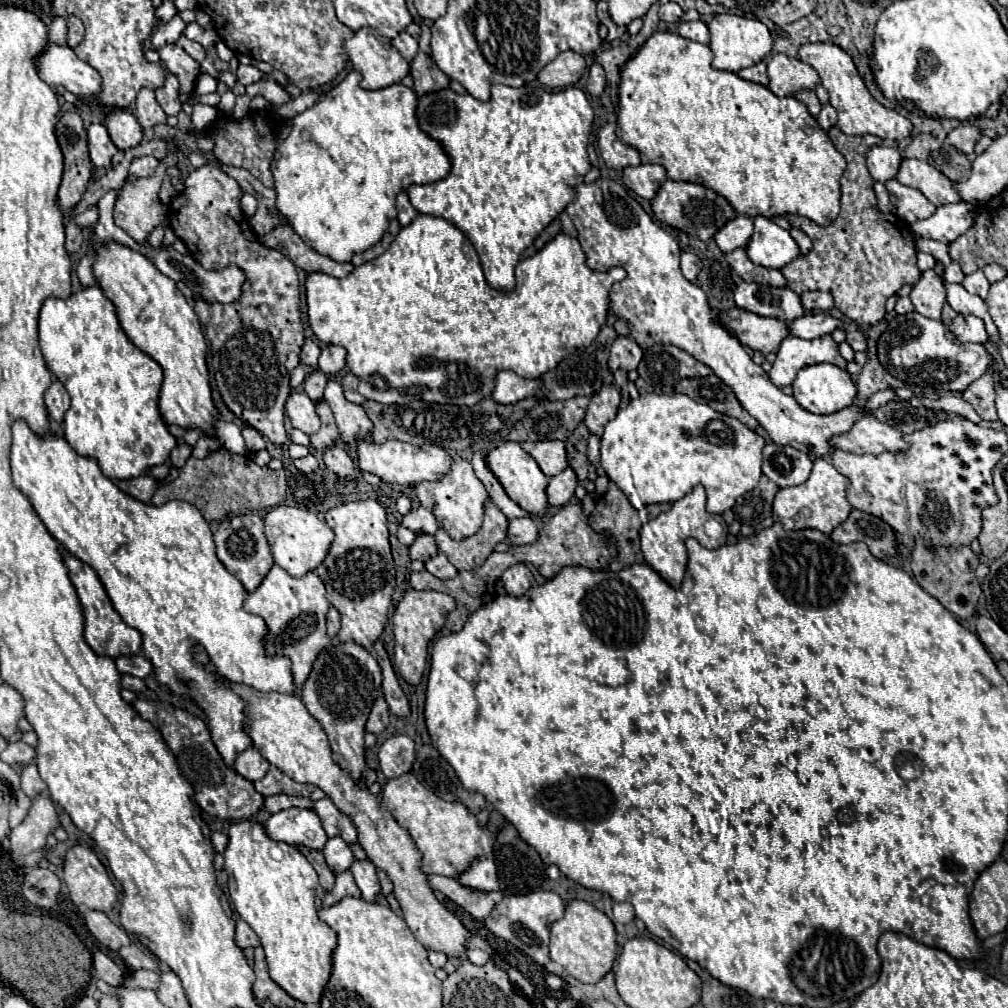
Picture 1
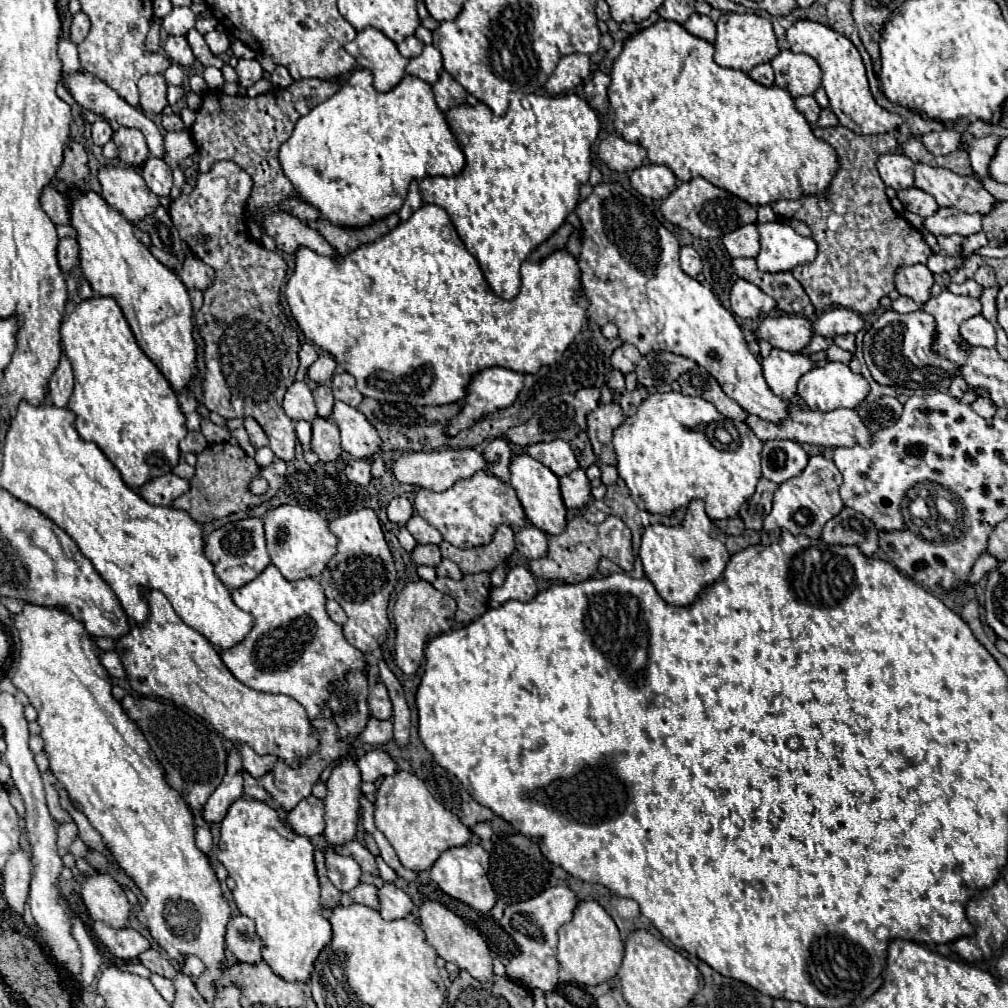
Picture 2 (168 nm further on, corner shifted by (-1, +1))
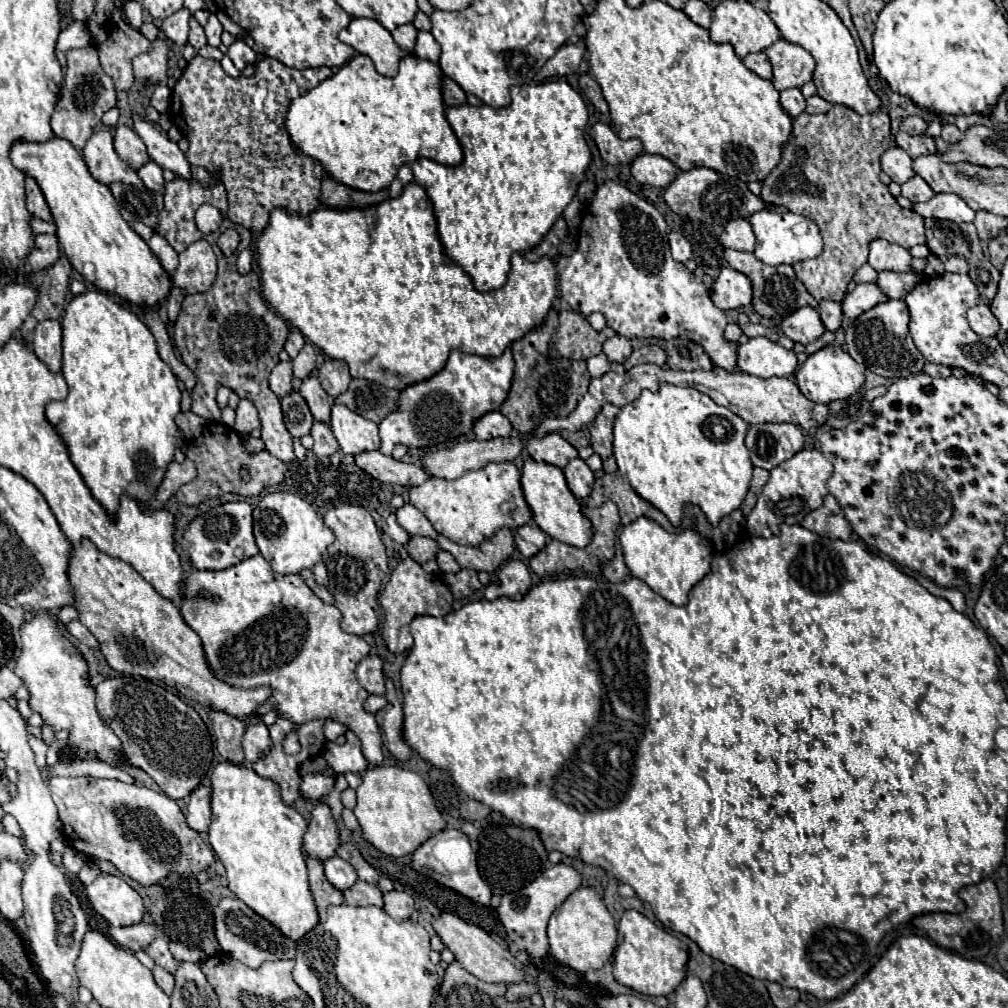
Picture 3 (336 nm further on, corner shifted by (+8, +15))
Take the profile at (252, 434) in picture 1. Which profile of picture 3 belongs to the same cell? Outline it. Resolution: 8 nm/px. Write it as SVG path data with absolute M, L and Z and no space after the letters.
M246 398L240 400L238 404L238 410L236 410L236 424L234 424L234 430L240 434L240 436L250 436L252 430L260 428L260 420L258 420L258 412L254 408L254 404Z

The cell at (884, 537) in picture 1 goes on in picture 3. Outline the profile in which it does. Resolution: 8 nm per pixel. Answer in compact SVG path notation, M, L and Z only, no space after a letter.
M830 494L824 498L824 504L818 510L810 512L804 518L802 526L832 540L850 540L852 536L852 524L848 524L848 518L844 516L840 504Z

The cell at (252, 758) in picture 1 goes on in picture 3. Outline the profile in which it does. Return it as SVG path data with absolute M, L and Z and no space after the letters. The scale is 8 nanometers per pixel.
M264 722L252 724L246 728L244 738L242 738L242 748L246 754L246 762L256 762L260 756L264 756L270 750L272 742L268 736L268 726Z

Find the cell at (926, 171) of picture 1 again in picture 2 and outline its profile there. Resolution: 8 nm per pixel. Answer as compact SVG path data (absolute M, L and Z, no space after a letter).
M917 164L915 186L931 194L939 206L955 206L967 214L987 216L999 204L975 178L959 176L949 168Z

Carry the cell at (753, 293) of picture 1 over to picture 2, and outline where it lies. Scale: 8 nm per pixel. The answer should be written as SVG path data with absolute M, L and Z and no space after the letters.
M737 280L729 292L729 302L731 310L739 318L759 318L771 310L775 310L773 298L769 298L759 286L747 282L747 280Z

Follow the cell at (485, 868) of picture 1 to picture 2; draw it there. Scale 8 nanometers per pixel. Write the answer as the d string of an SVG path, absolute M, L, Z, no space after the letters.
M469 842L469 844L457 846L457 848L449 848L431 866L431 880L445 894L469 904L471 908L475 908L479 912L489 912L495 906L497 896L493 892L493 886L489 882L489 878L487 878L487 868L483 866L483 862L489 862L489 856L479 844Z

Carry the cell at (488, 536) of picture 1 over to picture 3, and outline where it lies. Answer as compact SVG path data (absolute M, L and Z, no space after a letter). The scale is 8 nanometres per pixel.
M500 528L492 538L488 538L480 546L462 546L448 540L446 536L438 536L436 542L442 550L450 552L462 568L472 568L478 572L498 570L514 552L514 538L510 528Z

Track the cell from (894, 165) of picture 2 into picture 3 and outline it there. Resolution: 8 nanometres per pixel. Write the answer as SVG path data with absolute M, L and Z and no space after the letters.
M900 146L888 148L888 150L882 154L882 158L880 158L880 166L882 166L882 170L884 170L896 184L904 184L908 178L914 176L912 158L910 158L908 152L904 152L904 148L900 148Z

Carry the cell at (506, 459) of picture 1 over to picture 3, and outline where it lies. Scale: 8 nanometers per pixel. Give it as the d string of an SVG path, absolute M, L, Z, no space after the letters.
M524 458L520 474L522 474L520 482L522 482L524 498L526 498L528 508L532 512L532 520L540 526L540 530L546 532L550 538L556 538L564 544L578 546L578 548L586 546L590 536L592 536L592 524L580 512L576 498L572 496L572 492L566 486L562 470L552 466L552 464L544 464L544 462L536 462L532 458Z

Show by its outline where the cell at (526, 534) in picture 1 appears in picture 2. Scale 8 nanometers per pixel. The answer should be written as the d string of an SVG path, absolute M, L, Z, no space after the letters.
M531 524L515 534L515 542L517 552L523 554L527 560L537 560L547 554L547 536Z

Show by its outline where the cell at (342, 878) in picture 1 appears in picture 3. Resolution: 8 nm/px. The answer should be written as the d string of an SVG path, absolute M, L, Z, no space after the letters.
M358 880L352 888L343 892L344 902L350 906L382 906L382 892L378 886Z

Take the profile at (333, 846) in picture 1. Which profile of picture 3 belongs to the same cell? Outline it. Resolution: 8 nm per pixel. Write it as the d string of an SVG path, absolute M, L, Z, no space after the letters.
M332 856L332 858L324 860L324 872L326 872L328 882L332 886L336 886L338 890L346 890L358 880L356 870L352 868L352 864L342 860L340 856Z

